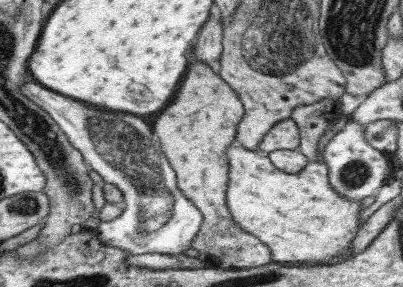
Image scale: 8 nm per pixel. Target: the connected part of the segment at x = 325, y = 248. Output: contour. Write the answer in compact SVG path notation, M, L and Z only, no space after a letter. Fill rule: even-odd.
M235 142L229 150L230 184L227 193L227 205L231 214L245 232L261 239L271 248L274 261L281 263L329 263L335 257L349 253L351 241L361 227L360 200L349 200L335 192L329 180L329 170L322 160L307 159L307 165L299 173L285 173L275 168L270 156L262 151L247 150Z

